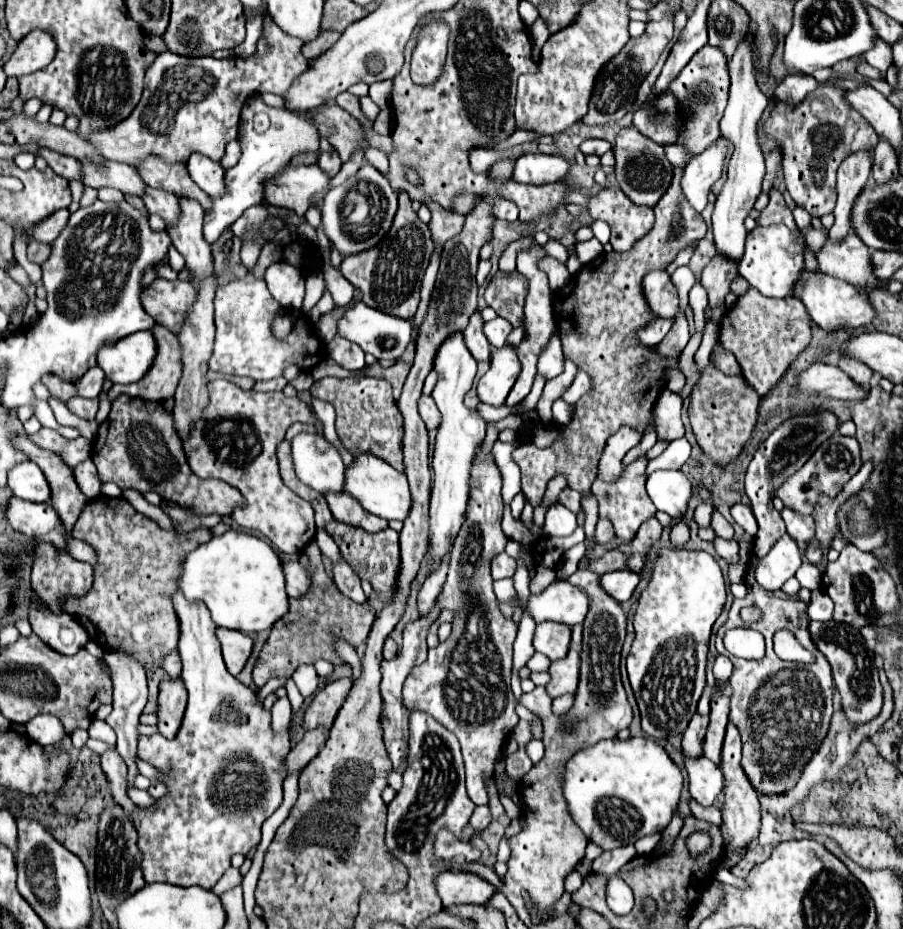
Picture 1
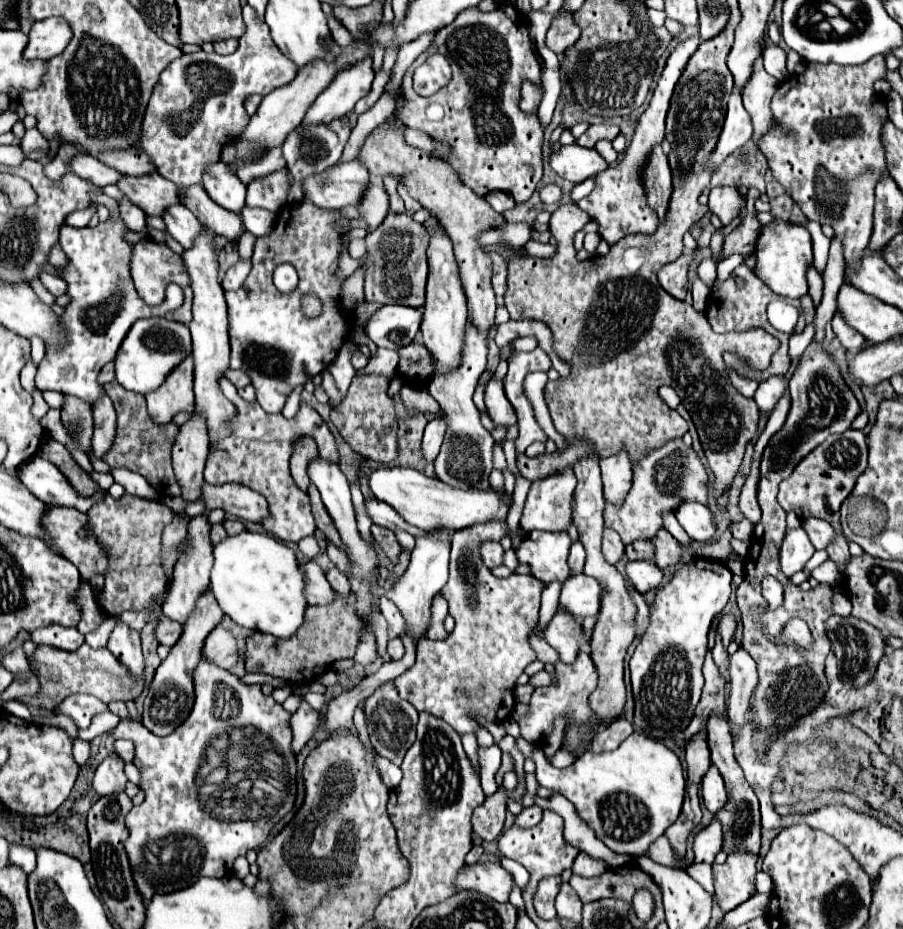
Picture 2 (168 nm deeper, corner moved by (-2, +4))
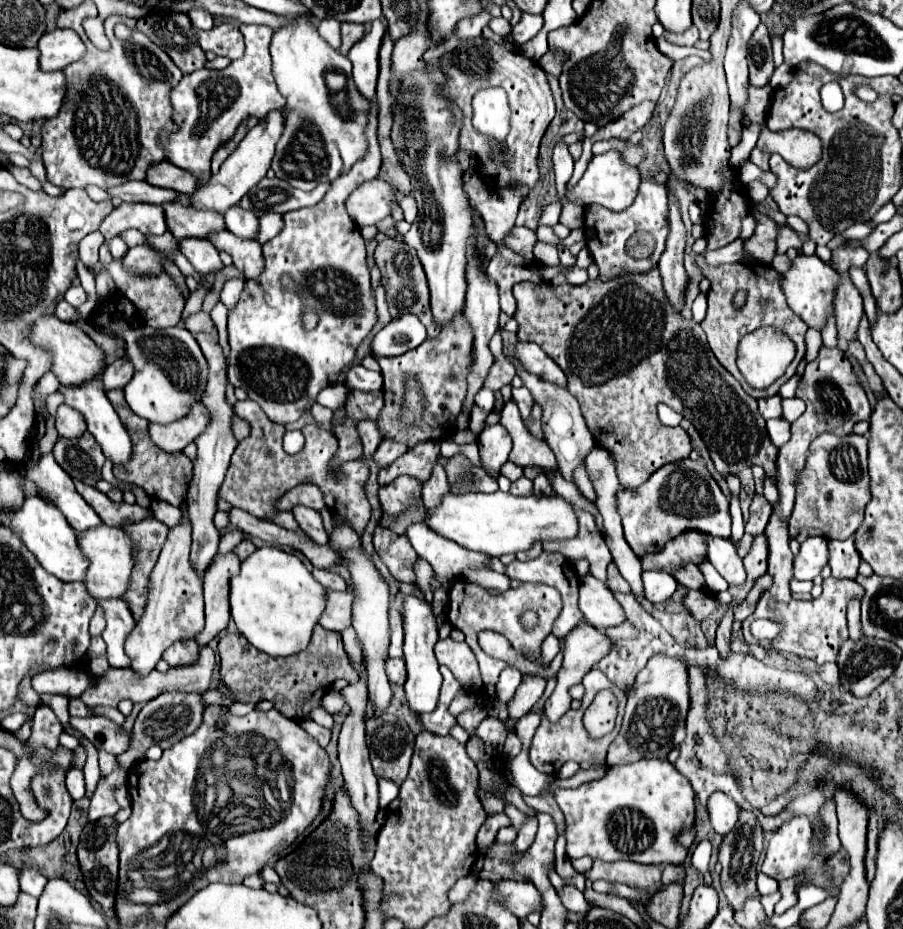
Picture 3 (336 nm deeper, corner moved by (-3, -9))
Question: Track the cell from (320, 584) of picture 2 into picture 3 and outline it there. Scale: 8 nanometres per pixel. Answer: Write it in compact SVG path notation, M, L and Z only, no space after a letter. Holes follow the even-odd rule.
M327 590L327 608L323 610L323 616L319 618L319 624L327 630L341 632L351 624L351 592L333 592Z

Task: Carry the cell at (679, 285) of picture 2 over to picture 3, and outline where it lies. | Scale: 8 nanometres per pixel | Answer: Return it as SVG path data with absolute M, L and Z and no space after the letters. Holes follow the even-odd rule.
M735 240L719 250L713 250L713 252L707 252L705 254L705 260L707 264L727 264L727 262L739 262L743 258L743 240Z

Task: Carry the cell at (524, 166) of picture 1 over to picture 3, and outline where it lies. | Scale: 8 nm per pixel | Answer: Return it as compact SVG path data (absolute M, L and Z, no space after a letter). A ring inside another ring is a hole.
M607 152L603 156L593 156L593 160L589 162L585 174L581 176L581 180L569 190L565 190L565 196L569 202L579 204L579 206L589 206L589 204L601 204L609 210L625 210L637 196L637 188L639 188L639 172L633 166L627 166L621 162L619 152Z

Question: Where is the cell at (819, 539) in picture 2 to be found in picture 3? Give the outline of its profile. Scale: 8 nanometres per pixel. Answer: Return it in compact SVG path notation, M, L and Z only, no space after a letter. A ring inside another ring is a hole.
M853 538L847 540L829 540L829 566L835 578L855 580L859 568L859 552L855 550Z

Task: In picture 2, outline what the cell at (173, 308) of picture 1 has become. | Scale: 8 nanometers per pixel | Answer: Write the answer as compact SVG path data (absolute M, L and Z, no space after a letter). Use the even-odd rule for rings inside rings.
M190 287L184 289L184 303L180 309L172 311L172 317L180 323L190 323L190 319L192 319L192 289Z

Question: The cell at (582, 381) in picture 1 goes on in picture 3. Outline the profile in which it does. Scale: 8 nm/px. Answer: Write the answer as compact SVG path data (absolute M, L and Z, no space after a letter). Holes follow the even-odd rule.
M517 342L515 348L515 360L523 366L523 370L539 376L541 380L547 380L555 386L565 386L567 378L563 370L537 346L531 342Z

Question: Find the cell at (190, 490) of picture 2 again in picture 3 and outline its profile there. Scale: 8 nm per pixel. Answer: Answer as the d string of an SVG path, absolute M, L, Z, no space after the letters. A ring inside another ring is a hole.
M183 496L181 512L183 512L183 520L175 528L169 528L167 542L165 542L165 546L161 550L161 556L159 556L159 560L157 560L157 564L151 572L151 590L149 590L149 602L147 602L145 614L141 616L141 620L137 622L137 626L127 636L127 642L125 642L125 652L131 658L131 668L139 674L151 672L155 668L155 664L159 662L161 654L165 652L165 648L169 648L175 640L193 638L205 624L205 620L203 620L203 578L193 572L191 562L189 562L191 522L189 522L189 516L187 516L187 496Z

